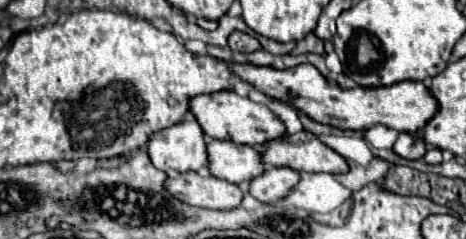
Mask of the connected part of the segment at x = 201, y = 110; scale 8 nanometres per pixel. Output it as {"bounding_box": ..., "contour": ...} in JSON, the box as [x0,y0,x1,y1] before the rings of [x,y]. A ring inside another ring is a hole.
{"bounding_box":[191,90,285,146],"contour":[[[221,90],[215,94],[201,94],[191,98],[191,114],[195,116],[203,132],[213,140],[217,138],[217,140],[231,140],[235,144],[261,146],[275,138],[283,138],[285,134],[283,122],[279,122],[279,118],[275,118],[275,114],[271,114],[271,110],[265,104],[241,98],[231,90]]]}

